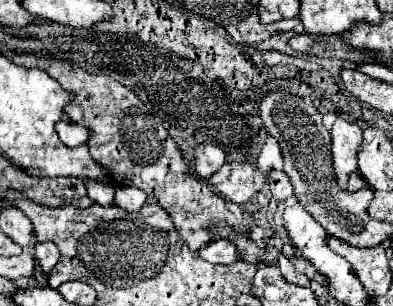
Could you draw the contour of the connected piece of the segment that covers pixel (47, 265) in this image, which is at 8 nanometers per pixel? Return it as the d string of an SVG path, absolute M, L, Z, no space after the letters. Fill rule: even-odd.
M38 243L38 245L34 247L34 257L36 257L42 273L48 277L50 271L52 271L52 267L54 267L54 265L58 263L58 259L60 259L60 251L58 251L58 247L56 247L54 243Z

